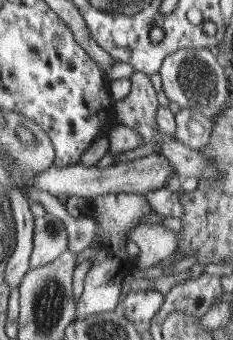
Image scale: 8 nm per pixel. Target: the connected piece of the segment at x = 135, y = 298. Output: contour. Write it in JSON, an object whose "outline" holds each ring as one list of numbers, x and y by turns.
{"outline":[[146,290,144,292,128,292,122,298,122,312,133,322,149,321,160,310,165,297,160,292]]}

